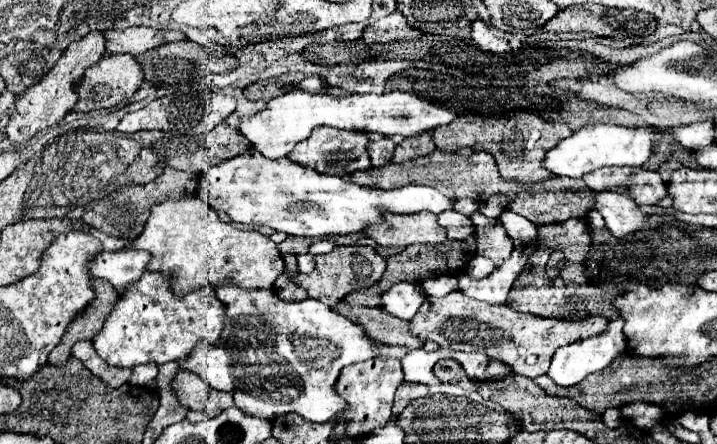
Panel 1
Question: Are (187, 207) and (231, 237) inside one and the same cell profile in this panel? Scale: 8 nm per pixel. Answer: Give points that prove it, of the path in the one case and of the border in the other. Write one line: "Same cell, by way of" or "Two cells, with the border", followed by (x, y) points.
Same cell, by way of (221, 247)

